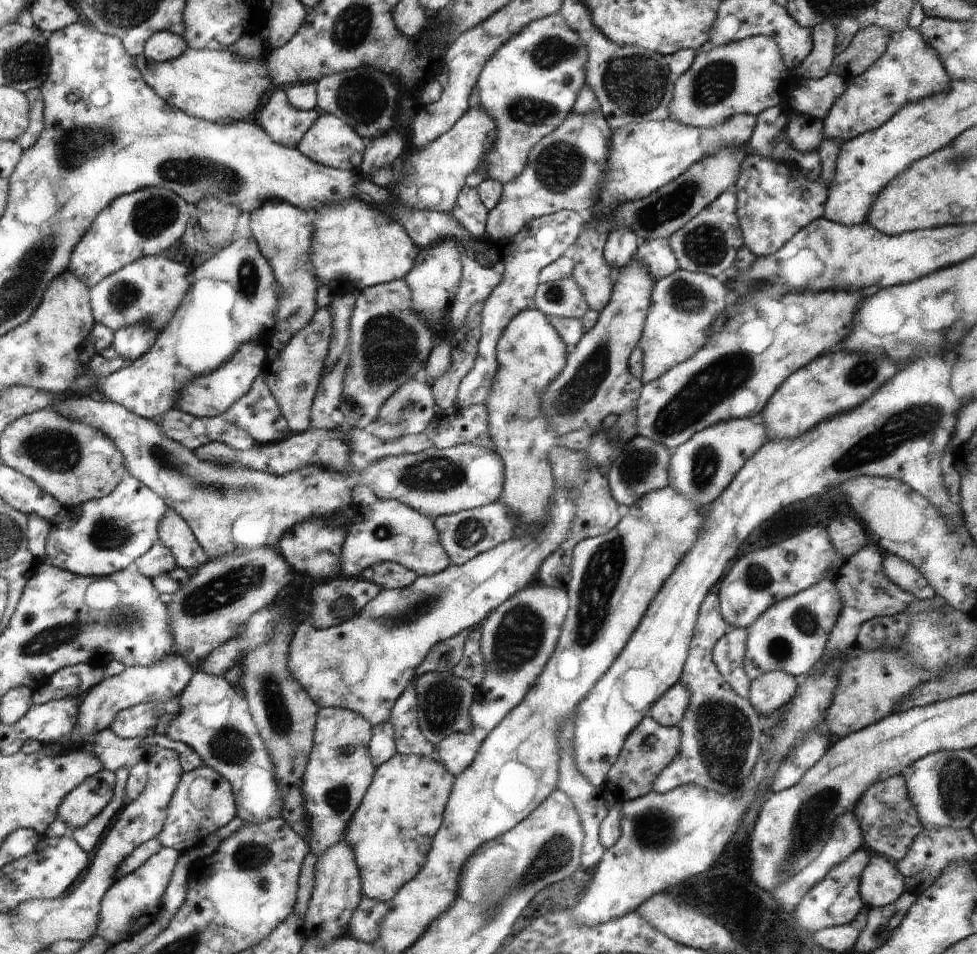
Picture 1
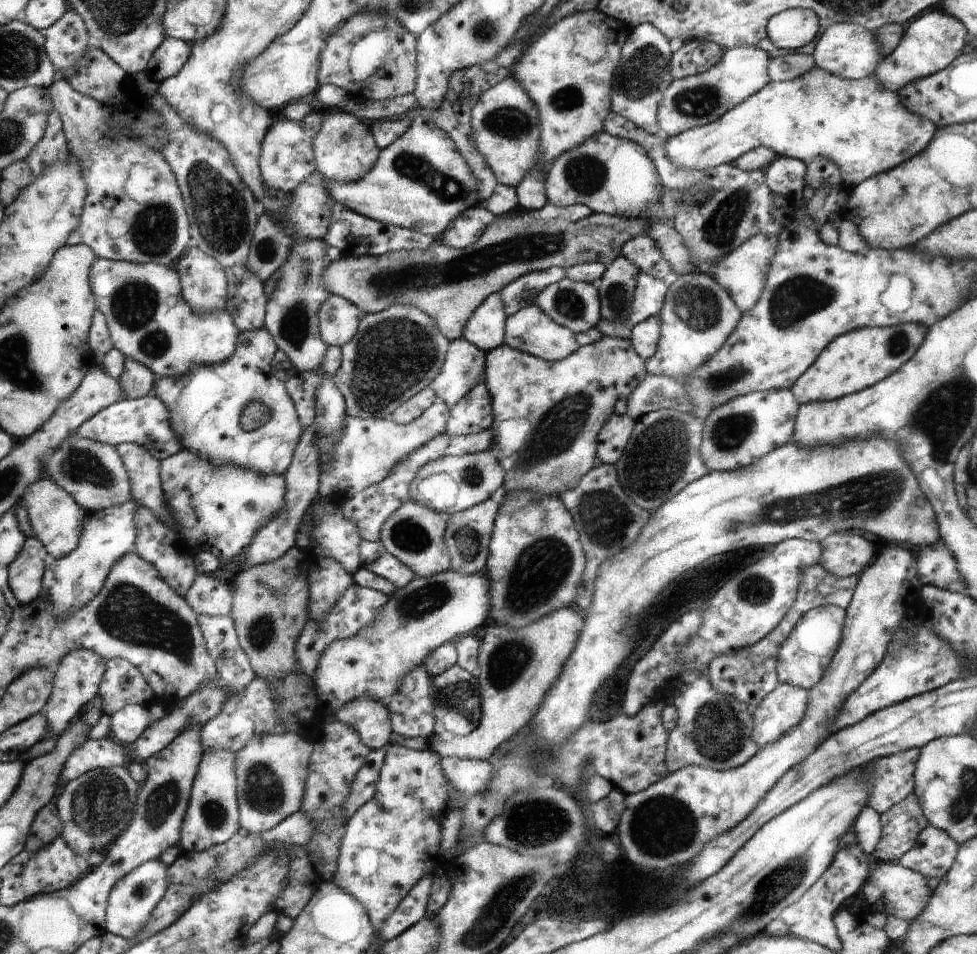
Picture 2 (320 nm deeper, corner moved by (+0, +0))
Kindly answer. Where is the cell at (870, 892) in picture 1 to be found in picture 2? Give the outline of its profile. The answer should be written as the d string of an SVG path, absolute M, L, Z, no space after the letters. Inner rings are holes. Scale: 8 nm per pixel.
M875 862L863 886L864 900L871 910L906 919L909 923L915 921L924 912L934 892L923 874L904 868L899 862Z

